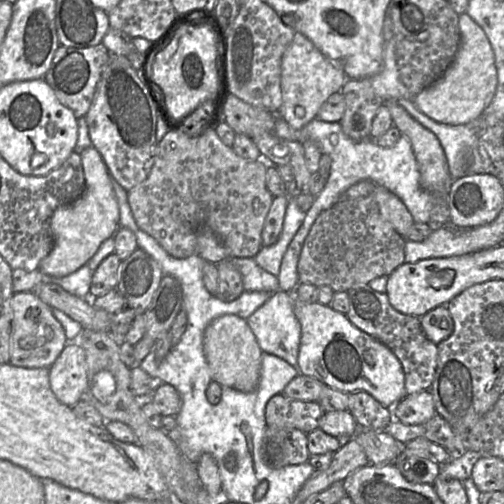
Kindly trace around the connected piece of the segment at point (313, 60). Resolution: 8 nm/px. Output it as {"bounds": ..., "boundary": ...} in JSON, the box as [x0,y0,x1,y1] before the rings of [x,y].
{"bounds":[279,32,347,131],"boundary":[[[296,32],[282,57],[281,90],[283,103],[279,110],[287,123],[296,131],[317,118],[323,103],[334,93],[340,92],[347,81],[344,71],[329,60],[304,34]]]}

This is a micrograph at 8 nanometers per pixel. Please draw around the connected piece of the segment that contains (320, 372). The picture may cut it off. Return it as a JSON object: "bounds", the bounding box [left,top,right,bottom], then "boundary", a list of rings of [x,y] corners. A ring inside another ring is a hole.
{"bounds":[293,298,406,408],"boundary":[[[295,298],[293,310],[301,325],[299,373],[345,393],[367,392],[388,408],[406,396],[403,368],[387,346],[355,327],[346,315],[329,305]]]}

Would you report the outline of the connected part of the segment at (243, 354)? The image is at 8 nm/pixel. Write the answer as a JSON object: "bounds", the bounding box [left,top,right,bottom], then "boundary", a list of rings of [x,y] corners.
{"bounds":[203,314,263,393],"boundary":[[[225,314],[213,319],[204,331],[203,351],[213,381],[245,393],[257,388],[263,352],[244,318]]]}

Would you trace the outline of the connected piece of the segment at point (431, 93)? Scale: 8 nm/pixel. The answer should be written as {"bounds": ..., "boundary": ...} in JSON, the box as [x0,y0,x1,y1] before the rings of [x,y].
{"bounds":[414,15,498,123],"boundary":[[[459,15],[460,44],[457,54],[440,79],[414,96],[414,105],[436,122],[470,123],[481,117],[492,102],[498,84],[493,48],[484,30],[468,15]]]}

